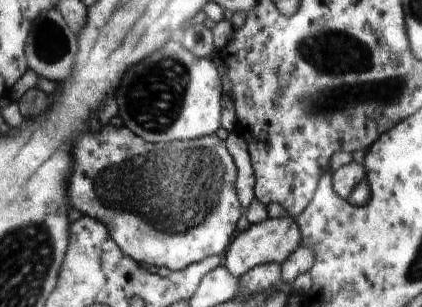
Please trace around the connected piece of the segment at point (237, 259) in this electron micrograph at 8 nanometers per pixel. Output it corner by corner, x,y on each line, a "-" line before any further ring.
286,216
286,218
266,218
260,224
252,224
250,228
246,228
242,234
238,234
232,244
228,246
226,254
224,254
224,268
236,276
242,278
248,270
254,270
256,266
262,264
282,264
288,260
290,254
294,254
302,244
302,234
300,228
296,224
294,218

